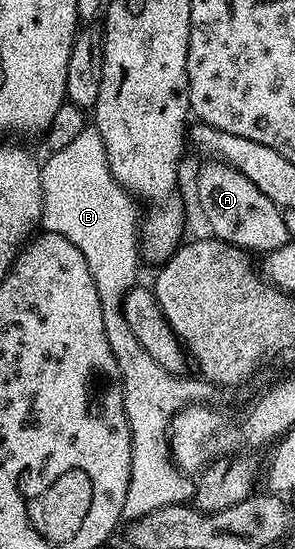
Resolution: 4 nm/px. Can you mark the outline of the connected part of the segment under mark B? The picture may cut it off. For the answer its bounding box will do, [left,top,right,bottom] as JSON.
[40,129,219,521]

